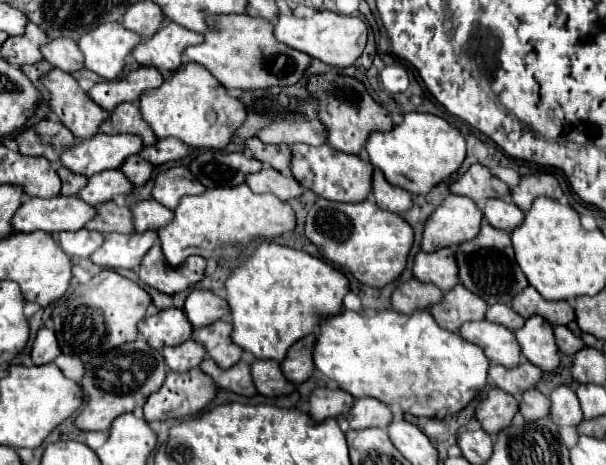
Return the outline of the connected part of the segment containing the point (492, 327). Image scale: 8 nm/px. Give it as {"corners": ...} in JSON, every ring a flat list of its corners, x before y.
{"corners":[[467,321,459,327,465,341,479,345,491,361,503,367,515,367,521,363,521,351,515,343,513,331,491,321]]}

